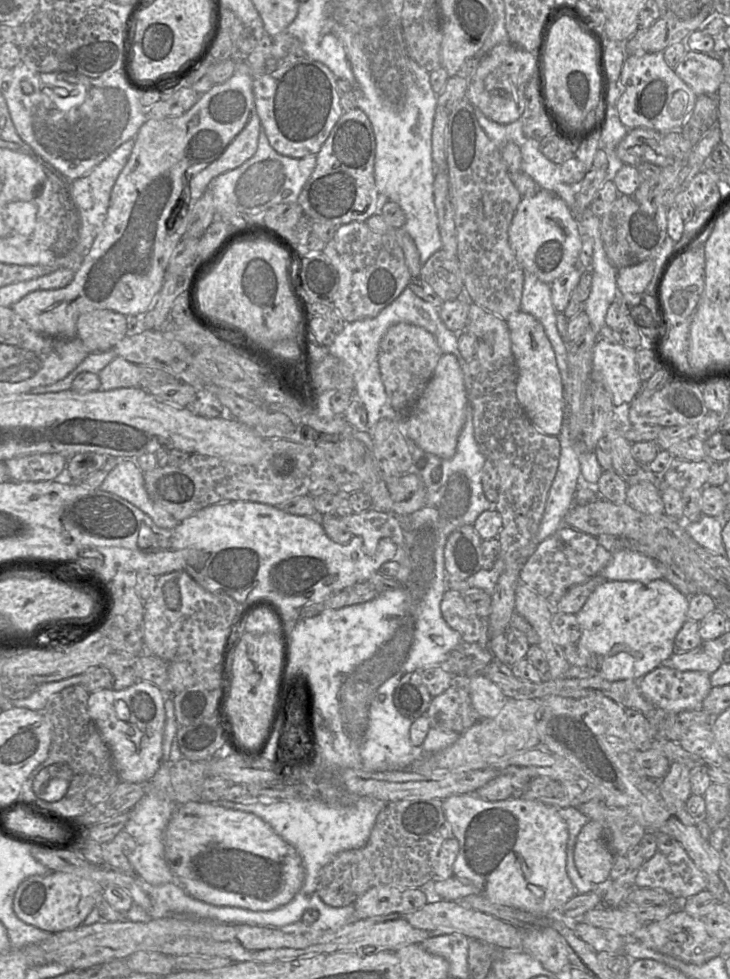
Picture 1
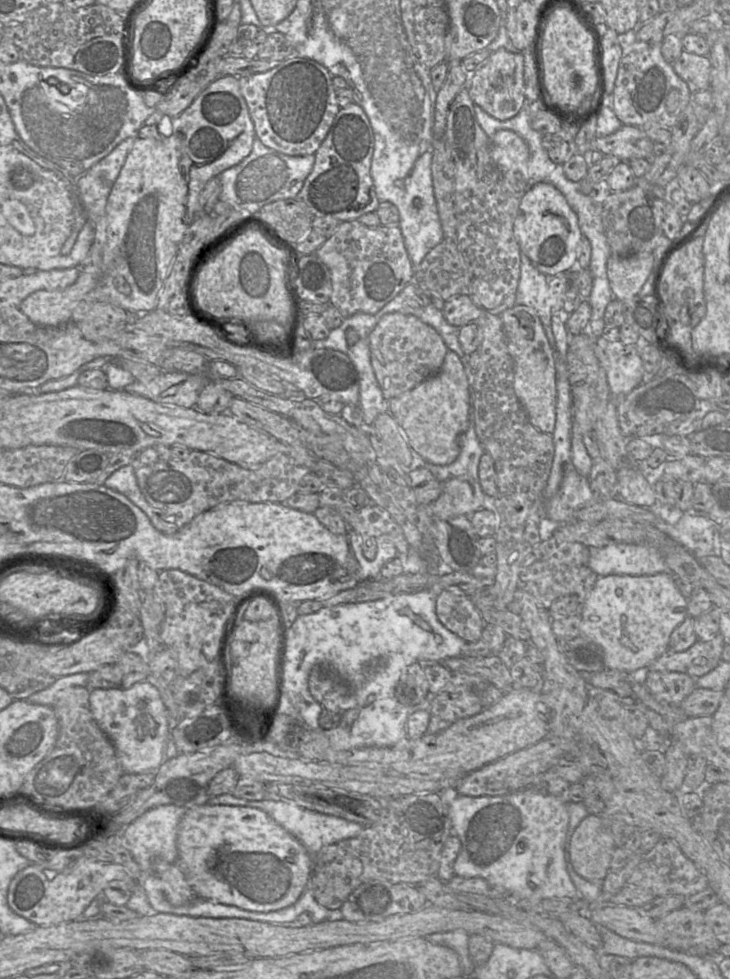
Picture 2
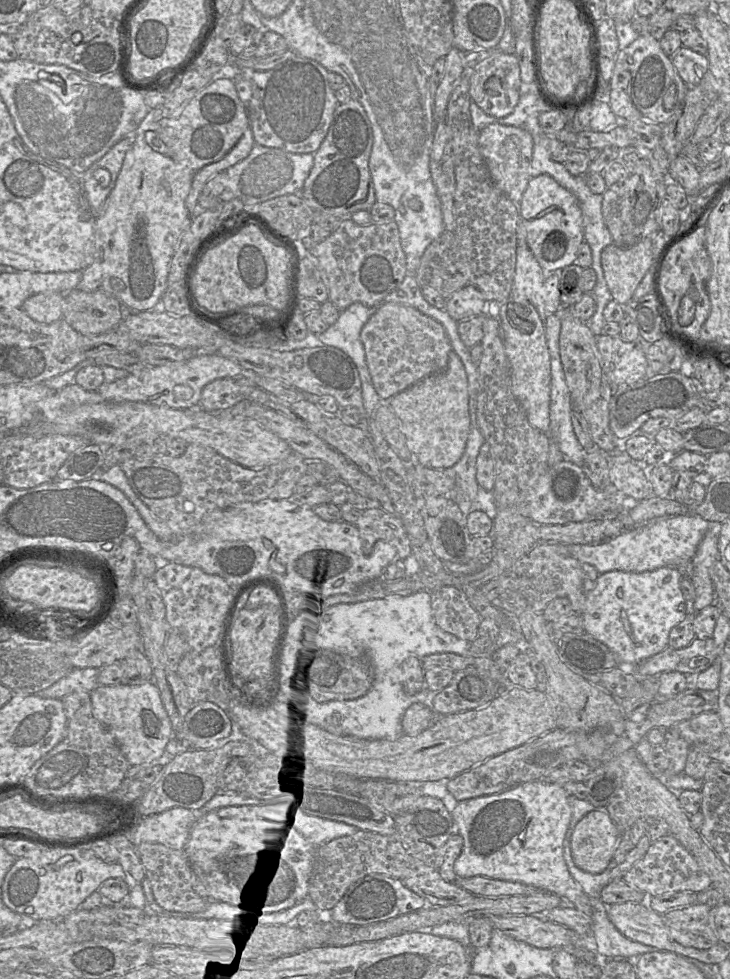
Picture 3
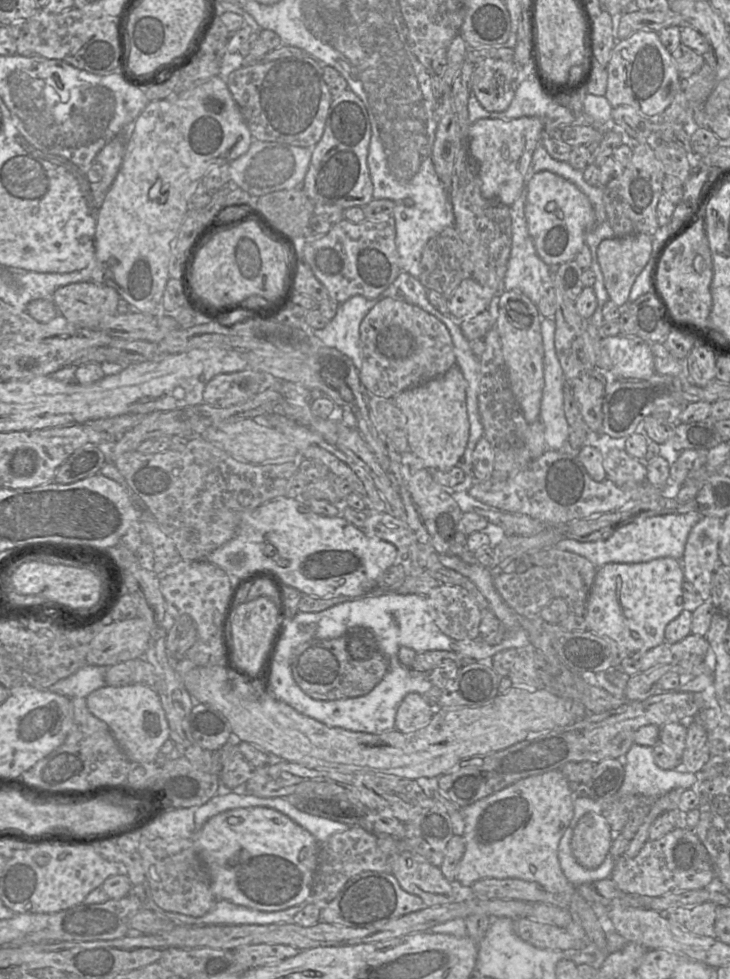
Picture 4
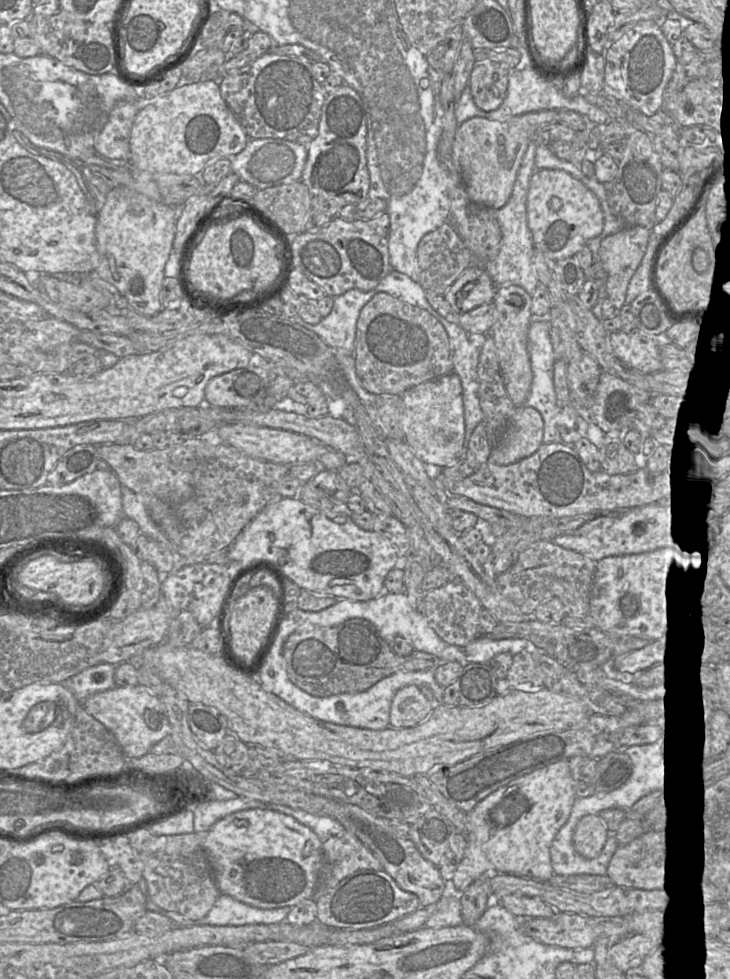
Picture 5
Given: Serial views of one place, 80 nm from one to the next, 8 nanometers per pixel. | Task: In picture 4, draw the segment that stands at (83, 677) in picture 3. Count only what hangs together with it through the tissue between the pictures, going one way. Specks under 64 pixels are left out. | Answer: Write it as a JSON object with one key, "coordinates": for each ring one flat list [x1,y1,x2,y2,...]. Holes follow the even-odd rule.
{"coordinates":[[84,665,70,676,59,680,48,690,72,698,86,698,91,692,103,687,108,667]]}

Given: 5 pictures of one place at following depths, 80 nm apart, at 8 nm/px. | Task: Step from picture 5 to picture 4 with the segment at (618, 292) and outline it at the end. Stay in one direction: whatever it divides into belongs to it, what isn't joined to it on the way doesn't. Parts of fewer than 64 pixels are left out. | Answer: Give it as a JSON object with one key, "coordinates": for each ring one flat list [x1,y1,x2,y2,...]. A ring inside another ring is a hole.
{"coordinates":[[640,233,604,239,597,248,598,261,604,276,604,285,610,300,621,307,629,299,632,285,651,259,653,237]]}

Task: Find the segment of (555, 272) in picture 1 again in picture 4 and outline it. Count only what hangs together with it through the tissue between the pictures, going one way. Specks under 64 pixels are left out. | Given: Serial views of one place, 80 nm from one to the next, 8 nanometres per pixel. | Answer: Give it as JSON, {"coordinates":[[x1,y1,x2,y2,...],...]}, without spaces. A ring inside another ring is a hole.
{"coordinates":[[550,171,536,172,528,180,524,214,536,252,549,267,557,267,564,262,575,259,585,243,586,234,595,223,595,212,588,197,575,184]]}

